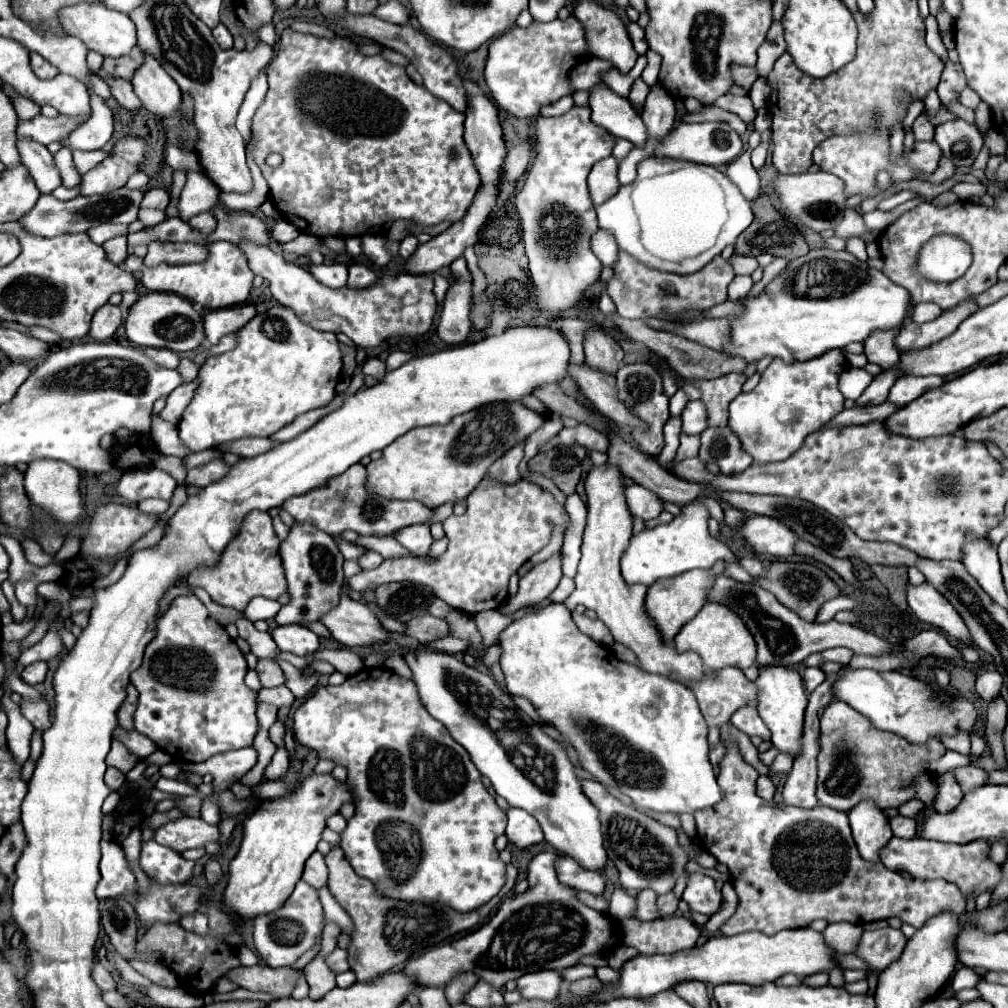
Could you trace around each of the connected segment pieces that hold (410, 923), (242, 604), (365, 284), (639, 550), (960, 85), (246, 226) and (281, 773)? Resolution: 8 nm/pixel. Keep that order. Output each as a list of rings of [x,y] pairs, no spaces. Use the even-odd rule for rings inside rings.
[[[334,848],[332,852],[326,854],[326,866],[328,866],[328,890],[338,900],[338,904],[350,914],[354,922],[354,934],[352,934],[352,944],[348,948],[348,958],[350,958],[350,968],[354,970],[358,982],[368,982],[384,976],[394,966],[404,964],[410,958],[410,954],[416,952],[416,948],[424,948],[426,952],[428,948],[448,942],[456,934],[472,930],[474,926],[482,924],[490,916],[490,912],[502,902],[502,898],[512,892],[518,876],[518,870],[512,864],[508,864],[508,880],[500,890],[500,894],[494,896],[488,904],[462,914],[438,904],[434,906],[408,904],[408,902],[396,902],[378,896],[374,884],[358,876],[350,868],[340,848]]]
[[[258,510],[248,512],[246,520],[242,520],[240,524],[238,536],[224,548],[218,564],[214,564],[214,568],[206,568],[206,566],[196,568],[188,576],[188,584],[204,588],[216,604],[228,606],[240,612],[246,608],[246,604],[254,596],[278,600],[282,594],[288,592],[278,546],[280,546],[280,540],[272,528],[270,514],[258,512]]]
[[[352,264],[350,266],[350,274],[348,274],[348,288],[352,290],[362,290],[362,288],[370,288],[376,282],[376,274],[372,268],[364,266],[364,264]]]
[[[696,498],[686,506],[682,506],[680,516],[676,516],[672,522],[658,524],[654,528],[644,528],[642,532],[634,534],[630,538],[630,544],[620,564],[622,576],[626,578],[626,582],[630,584],[640,582],[650,586],[660,578],[672,578],[686,570],[694,570],[694,568],[708,570],[718,560],[728,560],[728,562],[736,560],[736,556],[730,552],[730,548],[724,542],[714,540],[708,534],[708,520],[710,520],[710,514],[704,508],[702,498]]]
[[[948,62],[944,72],[942,72],[942,78],[940,78],[940,84],[936,88],[938,96],[940,96],[940,102],[944,108],[950,108],[954,104],[960,104],[960,92],[966,88],[966,78],[962,74],[962,68],[960,64],[952,64]]]
[[[213,208],[217,219],[217,228],[206,238],[210,242],[214,240],[228,240],[232,244],[238,244],[242,238],[248,238],[256,244],[268,244],[270,232],[266,222],[262,222],[258,216],[250,212],[240,214],[226,214],[222,208]]]
[[[285,746],[278,748],[275,752],[275,770],[266,770],[263,777],[267,780],[278,780],[283,778],[290,767],[289,753]]]

